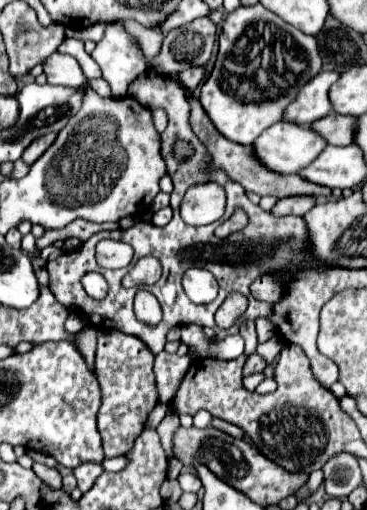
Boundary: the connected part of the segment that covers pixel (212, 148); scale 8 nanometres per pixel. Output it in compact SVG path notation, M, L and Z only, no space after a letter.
M187 92L187 102L191 106L191 114L189 114L189 124L193 128L193 132L197 134L197 138L201 140L201 144L207 148L207 154L209 154L209 168L213 170L223 170L233 182L241 184L247 192L255 192L259 196L277 196L277 198L287 198L287 196L297 196L297 194L313 194L313 196L331 196L331 190L327 186L319 186L319 184L313 184L305 178L301 178L299 174L279 174L279 172L273 172L269 168L265 168L265 164L259 162L259 158L255 156L253 152L253 146L243 146L243 144L237 144L237 142L231 142L227 140L225 136L221 136L217 132L217 128L213 126L213 122L209 120L209 116L205 114L201 102L189 92Z

